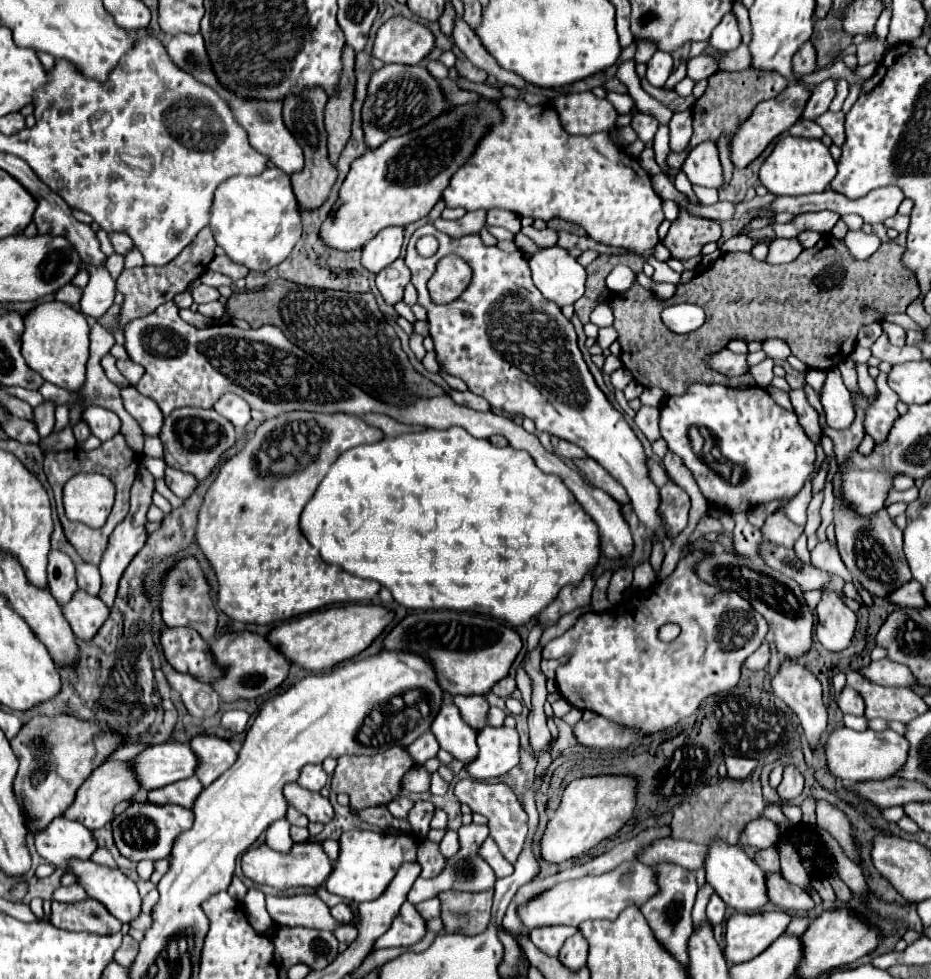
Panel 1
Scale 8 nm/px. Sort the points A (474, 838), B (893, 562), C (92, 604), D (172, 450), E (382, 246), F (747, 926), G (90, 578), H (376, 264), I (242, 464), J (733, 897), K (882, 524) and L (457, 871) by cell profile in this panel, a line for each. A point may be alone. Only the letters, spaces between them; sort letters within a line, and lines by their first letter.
A L
B K
C
D
E H
F
G
I
J

